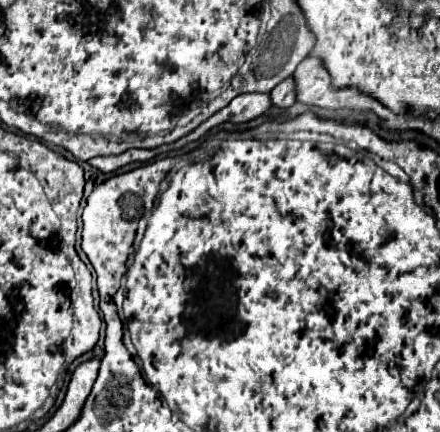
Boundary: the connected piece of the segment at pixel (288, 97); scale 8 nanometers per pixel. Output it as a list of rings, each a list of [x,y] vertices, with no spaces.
[[[285,79],[271,91],[271,105],[279,109],[289,109],[295,103],[295,85],[293,79]]]

